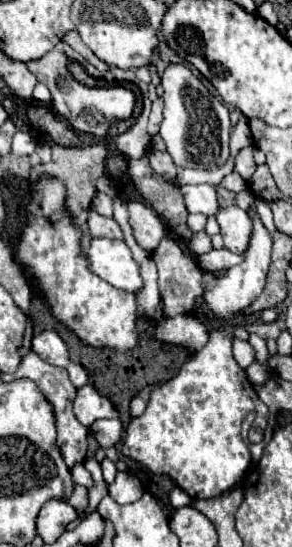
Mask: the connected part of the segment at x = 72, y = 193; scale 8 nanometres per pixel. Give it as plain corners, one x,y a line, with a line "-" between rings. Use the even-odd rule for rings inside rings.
127,119
127,121
117,121
109,127
109,133
103,141
99,141
97,145
89,145
89,147
63,147
63,145
53,145
53,159
51,163
43,165
43,169
35,169
31,171
31,179
35,181
37,177
41,175
49,175
49,177
55,177
59,181
65,183
67,187
67,209
69,213
77,219
81,215
81,211
89,209
91,207
91,201
93,201
93,195
97,191
95,183
99,177
105,175
105,157
107,157
107,145
109,145
109,139
115,137
115,135
121,135
125,133
127,129
131,129
133,125
133,119

